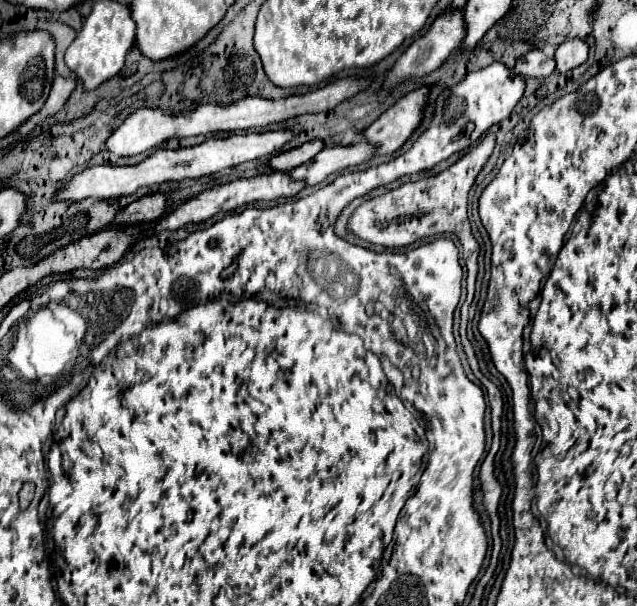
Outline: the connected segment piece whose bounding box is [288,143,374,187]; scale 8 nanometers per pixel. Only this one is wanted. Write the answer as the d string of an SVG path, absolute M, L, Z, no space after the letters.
M358 143L352 147L326 147L310 163L304 163L302 167L292 169L288 175L290 179L302 181L304 187L314 187L324 183L326 177L338 175L346 169L356 167L360 161L370 159L372 153L374 153L374 147L366 143Z

